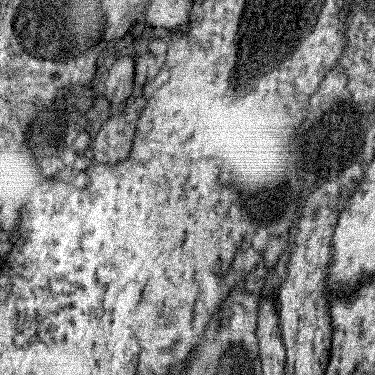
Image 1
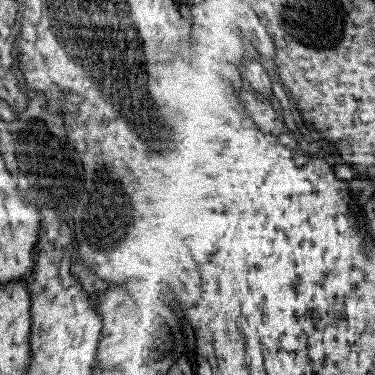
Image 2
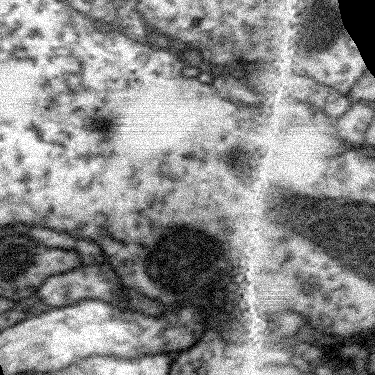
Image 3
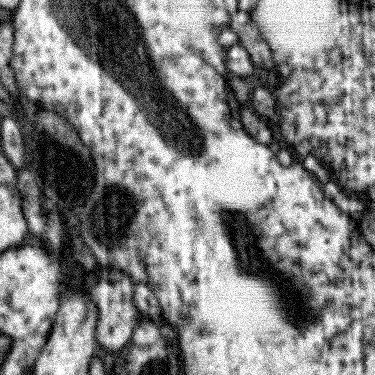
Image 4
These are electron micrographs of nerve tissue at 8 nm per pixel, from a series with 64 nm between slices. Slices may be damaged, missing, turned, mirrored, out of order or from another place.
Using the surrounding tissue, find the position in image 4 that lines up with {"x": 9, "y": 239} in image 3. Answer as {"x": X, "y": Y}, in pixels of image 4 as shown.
{"x": 177, "y": 369}

